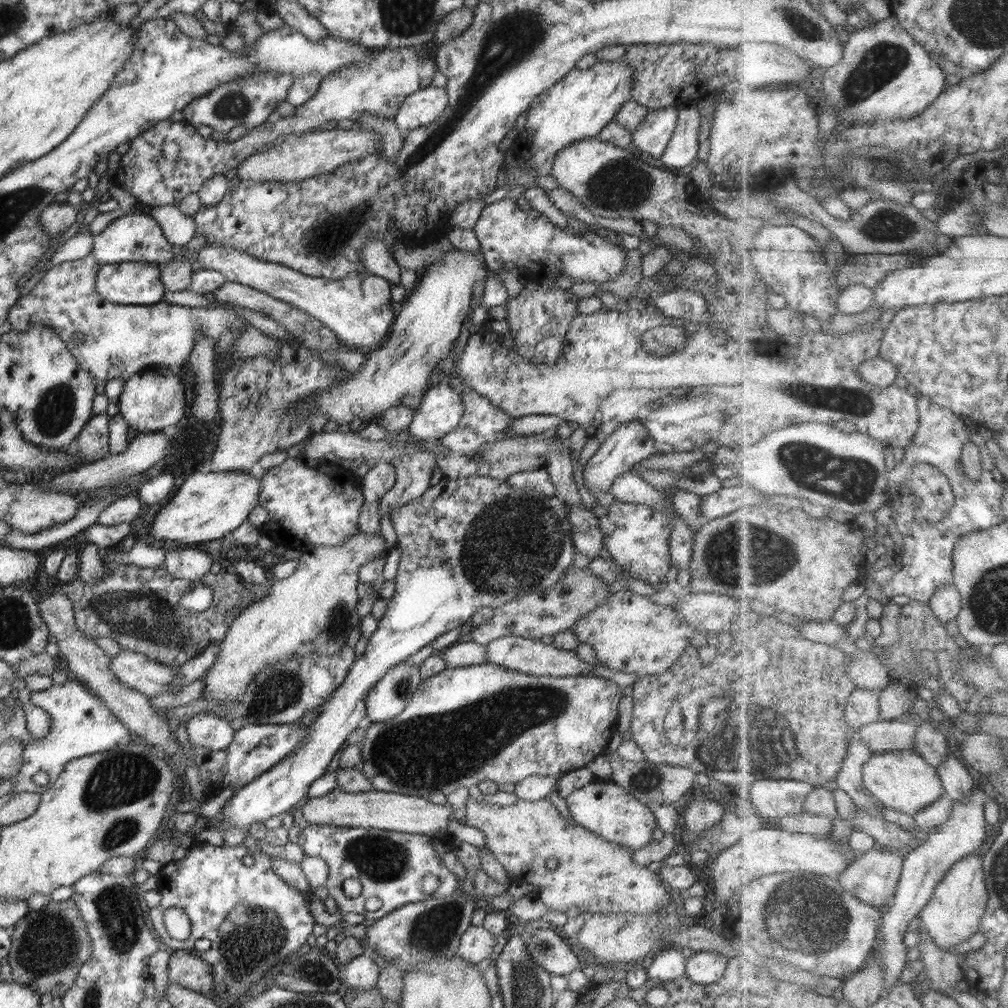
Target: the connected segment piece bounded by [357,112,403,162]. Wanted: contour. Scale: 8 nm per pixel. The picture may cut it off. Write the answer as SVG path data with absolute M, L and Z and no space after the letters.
M364 114L358 118L358 125L376 131L382 137L381 152L388 158L388 162L397 160L403 139L400 137L398 126L394 122L394 118L382 118L376 114Z

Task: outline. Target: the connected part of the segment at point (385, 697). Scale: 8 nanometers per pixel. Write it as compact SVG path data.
M405 662L389 669L366 698L367 717L372 724L398 717L423 681L420 665Z

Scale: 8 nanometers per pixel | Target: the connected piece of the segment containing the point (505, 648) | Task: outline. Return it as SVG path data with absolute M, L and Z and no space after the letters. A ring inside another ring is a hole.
M510 635L497 638L489 642L485 648L487 649L487 663L533 676L561 678L566 675L589 675L589 671L592 671L593 667L602 666L598 663L588 664L588 662L580 660L576 651L562 650L553 643L545 644L540 640L532 640L521 636Z

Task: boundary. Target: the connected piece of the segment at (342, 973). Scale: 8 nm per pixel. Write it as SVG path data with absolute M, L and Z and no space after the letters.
M362 953L348 963L339 964L339 977L343 988L374 989L380 976L380 967L370 953Z

